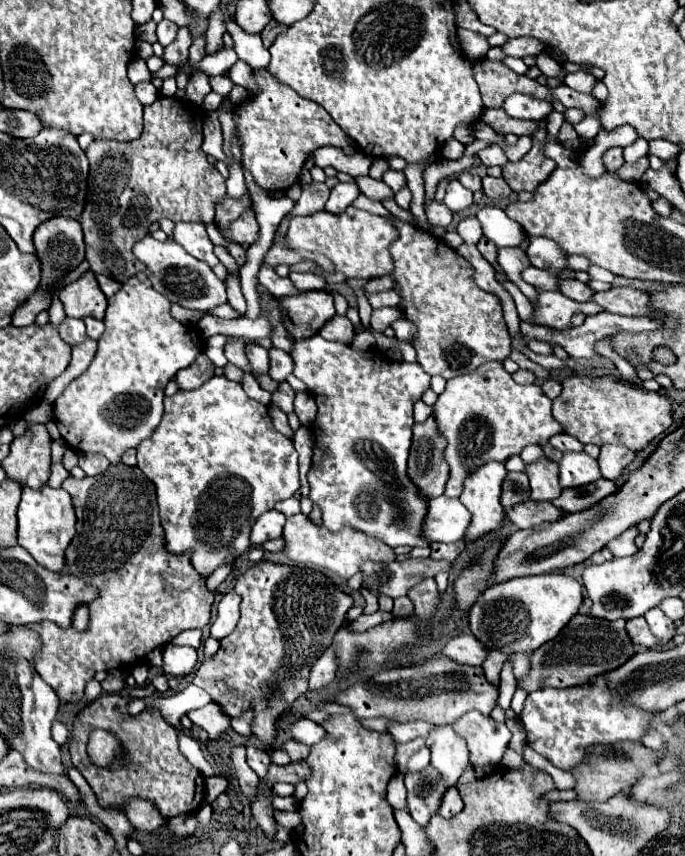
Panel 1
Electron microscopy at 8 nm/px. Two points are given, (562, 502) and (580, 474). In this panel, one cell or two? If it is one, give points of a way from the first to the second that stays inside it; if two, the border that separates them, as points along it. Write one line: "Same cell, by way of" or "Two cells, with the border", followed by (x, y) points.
Two cells, with the border (564, 489), (577, 489), (578, 487), (589, 485), (591, 482), (596, 482), (597, 480), (600, 480), (602, 477)

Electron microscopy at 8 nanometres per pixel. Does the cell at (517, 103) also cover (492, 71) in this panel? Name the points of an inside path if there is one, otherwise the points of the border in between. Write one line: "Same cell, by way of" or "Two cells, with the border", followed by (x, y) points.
Two cells, with the border (503, 107), (505, 100), (511, 94), (516, 93), (526, 94), (532, 96), (533, 98), (538, 98), (542, 101), (549, 100)

